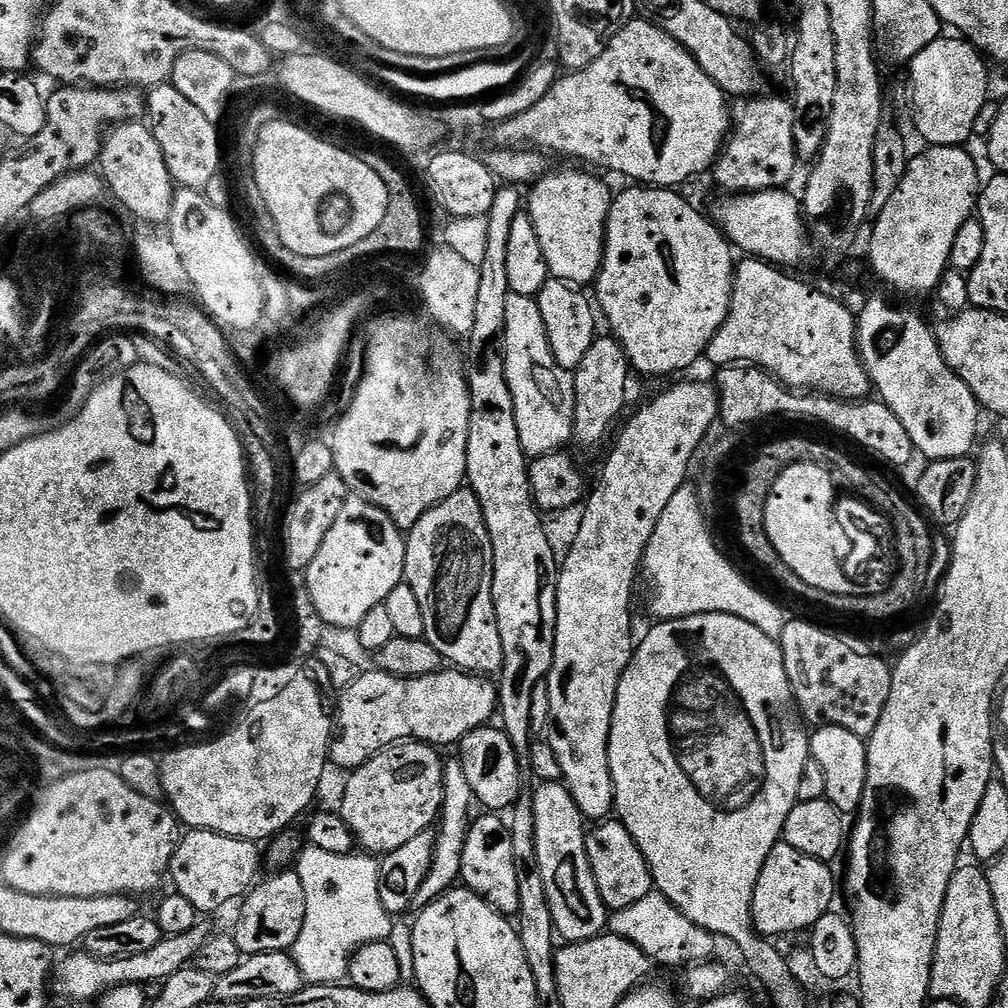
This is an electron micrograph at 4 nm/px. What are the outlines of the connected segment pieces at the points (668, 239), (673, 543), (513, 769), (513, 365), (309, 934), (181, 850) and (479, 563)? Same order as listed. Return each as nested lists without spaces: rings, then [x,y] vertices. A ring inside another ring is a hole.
[[[628,186],[624,193],[617,195],[612,201],[612,209],[608,211],[608,223],[604,237],[604,261],[600,267],[600,274],[594,281],[596,288],[595,303],[599,311],[608,319],[611,335],[621,344],[622,350],[628,356],[631,367],[644,376],[672,376],[675,372],[684,372],[696,359],[707,353],[714,334],[726,322],[730,302],[732,301],[732,281],[734,279],[734,249],[728,243],[723,232],[716,227],[711,219],[708,220],[688,200],[679,196],[679,191],[669,190],[659,186]]]
[[[684,483],[662,510],[644,551],[642,570],[650,582],[650,608],[655,619],[677,620],[702,613],[726,613],[757,626],[762,634],[779,641],[788,621],[781,606],[746,580],[718,550],[697,487]]]
[[[485,726],[467,732],[458,742],[458,749],[460,748],[458,759],[462,770],[466,770],[466,779],[470,781],[470,790],[475,803],[479,807],[481,804],[484,807],[481,809],[487,810],[489,813],[504,814],[522,795],[522,789],[520,789],[522,773],[510,738],[501,727],[492,727]]]
[[[509,318],[506,322],[506,338],[504,339],[504,361],[506,362],[506,382],[510,386],[510,394],[514,394],[514,414],[518,422],[518,438],[522,442],[522,450],[525,456],[535,458],[537,456],[547,456],[557,450],[565,447],[564,443],[573,439],[572,424],[575,422],[575,378],[573,373],[567,368],[558,366],[554,354],[548,348],[548,339],[546,338],[546,326],[538,318],[532,320],[516,320]]]
[[[308,844],[299,849],[294,860],[294,870],[302,878],[302,890],[306,894],[306,922],[302,922],[302,934],[290,950],[298,970],[302,970],[305,981],[312,986],[336,986],[347,977],[352,956],[367,944],[375,940],[387,941],[392,932],[393,917],[382,906],[378,898],[378,878],[380,877],[380,860],[372,854],[330,854],[318,850],[318,846]]]
[[[188,830],[185,833],[179,837],[172,855],[170,881],[176,887],[173,889],[200,914],[216,912],[231,900],[239,901],[247,896],[261,875],[261,845],[255,840],[224,836],[221,832]]]
[[[465,486],[450,498],[438,502],[407,533],[404,580],[414,590],[418,603],[422,605],[422,618],[426,618],[424,639],[438,650],[438,654],[449,665],[469,674],[491,677],[499,673],[504,665],[502,634],[498,634],[496,611],[492,601],[494,586],[494,550],[490,542],[488,527],[482,514],[482,506],[472,489]]]

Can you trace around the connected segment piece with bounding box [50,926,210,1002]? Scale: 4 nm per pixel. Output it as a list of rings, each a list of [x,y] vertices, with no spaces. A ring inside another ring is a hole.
[[[197,926],[194,928],[191,928],[190,930],[186,930],[186,934],[178,934],[177,936],[164,936],[161,938],[161,940],[158,942],[158,946],[154,946],[151,948],[151,950],[146,950],[143,952],[143,954],[134,954],[134,958],[118,958],[117,960],[103,960],[102,958],[98,958],[97,956],[91,956],[89,952],[85,952],[83,950],[76,950],[73,951],[71,954],[73,956],[68,956],[65,958],[65,960],[57,959],[55,961],[54,967],[50,973],[50,988],[51,991],[56,991],[58,995],[65,996],[68,1000],[92,1000],[92,1002],[99,1001],[100,996],[106,991],[110,990],[114,986],[122,986],[123,984],[138,984],[138,985],[146,985],[148,983],[154,983],[156,981],[165,981],[169,980],[171,976],[174,974],[178,974],[180,972],[180,969],[185,967],[189,962],[195,961],[196,958],[196,951],[198,950],[198,946],[202,946],[202,942],[206,939],[208,939],[210,935],[209,929],[206,930],[203,928],[203,926]]]

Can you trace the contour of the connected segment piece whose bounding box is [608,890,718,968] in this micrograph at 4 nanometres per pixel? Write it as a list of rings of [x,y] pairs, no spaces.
[[[655,890],[626,910],[613,913],[609,917],[608,928],[613,935],[634,942],[653,961],[663,962],[664,965],[674,968],[707,963],[713,957],[711,955],[718,944],[717,937],[686,918],[679,908],[674,907],[664,895]]]

